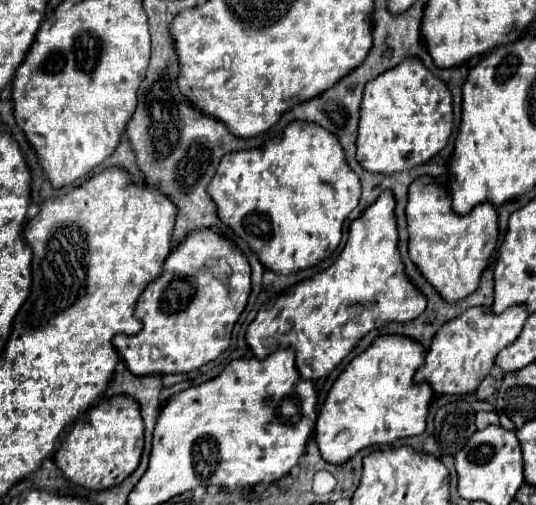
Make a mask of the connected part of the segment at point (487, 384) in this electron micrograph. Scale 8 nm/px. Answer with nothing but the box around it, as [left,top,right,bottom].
[476,376,496,400]

